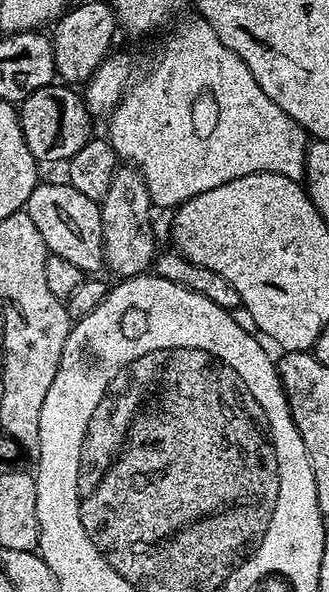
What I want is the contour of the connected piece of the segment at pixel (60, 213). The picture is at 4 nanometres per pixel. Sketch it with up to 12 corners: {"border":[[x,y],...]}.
{"border":[[68,182],[38,183],[25,203],[46,249],[97,274],[98,202]]}

